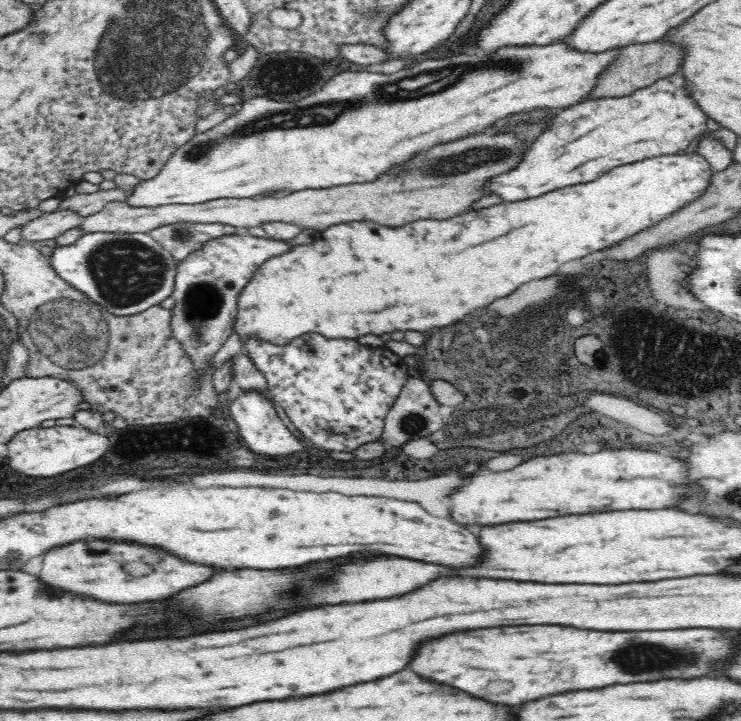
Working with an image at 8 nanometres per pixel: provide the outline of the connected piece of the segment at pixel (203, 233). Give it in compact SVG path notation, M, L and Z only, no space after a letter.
M180 221L179 223L160 226L149 234L179 264L186 260L192 252L202 250L202 246L206 242L210 242L210 240L216 240L216 238L222 238L222 236L245 233L246 231L230 224Z

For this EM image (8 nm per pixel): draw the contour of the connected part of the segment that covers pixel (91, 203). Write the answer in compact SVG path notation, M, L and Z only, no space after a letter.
M118 189L117 191L101 190L87 195L74 194L70 197L61 197L61 202L55 212L69 210L84 219L86 216L92 216L92 214L100 212L106 203L124 201L125 198L122 189Z

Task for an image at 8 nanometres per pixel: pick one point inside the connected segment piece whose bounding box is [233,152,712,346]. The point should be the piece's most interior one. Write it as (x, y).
(355, 279)

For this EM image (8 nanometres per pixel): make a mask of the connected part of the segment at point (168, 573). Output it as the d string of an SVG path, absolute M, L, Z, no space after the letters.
M78 540L68 546L48 550L44 556L44 568L42 568L40 578L56 590L66 590L66 592L72 590L78 594L106 600L106 602L146 602L146 600L172 598L188 588L196 588L212 580L220 572L226 572L226 568L212 568L208 564L192 564L190 560L172 556L170 552L164 552L164 548L156 548L156 546L132 544L124 540Z

